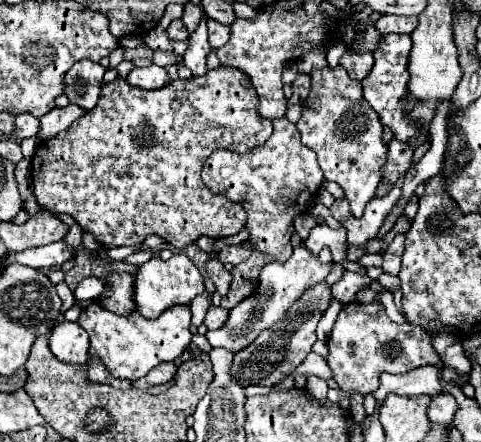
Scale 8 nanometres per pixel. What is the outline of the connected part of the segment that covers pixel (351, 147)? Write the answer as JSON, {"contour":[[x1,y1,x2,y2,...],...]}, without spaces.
{"contour":[[314,68,312,88,302,102,302,116,296,128,302,134,302,144,318,154,320,168,326,180,340,184,350,200,352,216,362,216,364,206,374,198,378,182,382,180,382,168,386,164,386,144,382,142,382,124,376,110,364,100,362,84,352,80,348,72,338,68]]}

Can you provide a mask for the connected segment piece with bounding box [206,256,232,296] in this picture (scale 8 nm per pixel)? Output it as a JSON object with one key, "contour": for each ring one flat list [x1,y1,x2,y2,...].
{"contour":[[212,256,212,258,208,260,208,264,206,264,206,272,208,272,210,280,214,282,216,290,224,296,226,290,228,290,228,286,230,286,230,280,232,280,230,272,222,266,222,262,220,262,216,256]]}

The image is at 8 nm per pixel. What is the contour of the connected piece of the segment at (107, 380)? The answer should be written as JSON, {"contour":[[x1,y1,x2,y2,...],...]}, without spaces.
{"contour":[[96,362,88,368,88,382,92,382,92,384,108,384,108,386,118,388,118,390,126,390,126,388,132,386,130,380,114,378,102,364,96,364]]}

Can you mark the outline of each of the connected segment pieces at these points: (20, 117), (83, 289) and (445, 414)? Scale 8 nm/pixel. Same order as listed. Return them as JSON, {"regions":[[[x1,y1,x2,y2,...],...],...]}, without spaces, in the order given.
{"regions":[[[30,112,16,114,16,128,14,128,12,136,16,136,18,140,24,140,30,136,38,136,38,130,40,130,40,120,36,116,32,116]],[[88,276,78,284,78,288,74,290,74,296,78,300,96,300,98,296,104,294,104,290,108,290,106,280,96,278,96,276]],[[440,394,440,396,430,396,428,404,428,418,434,424,450,424,452,416,456,412,456,400,450,394]]]}

